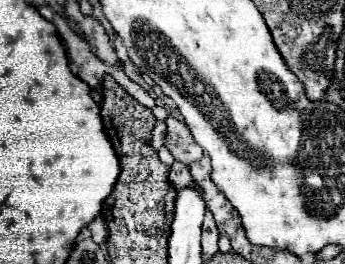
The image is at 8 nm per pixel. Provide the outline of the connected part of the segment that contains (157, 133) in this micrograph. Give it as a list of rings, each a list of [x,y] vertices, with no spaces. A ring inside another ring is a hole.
[[[159,121],[156,123],[152,131],[152,148],[157,151],[157,147],[161,147],[164,144],[166,133],[166,123],[165,121]]]

